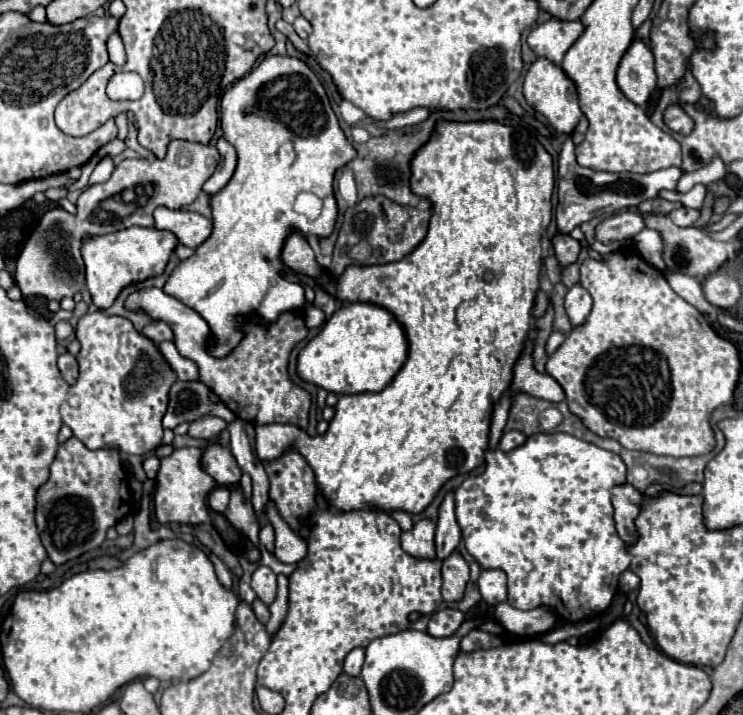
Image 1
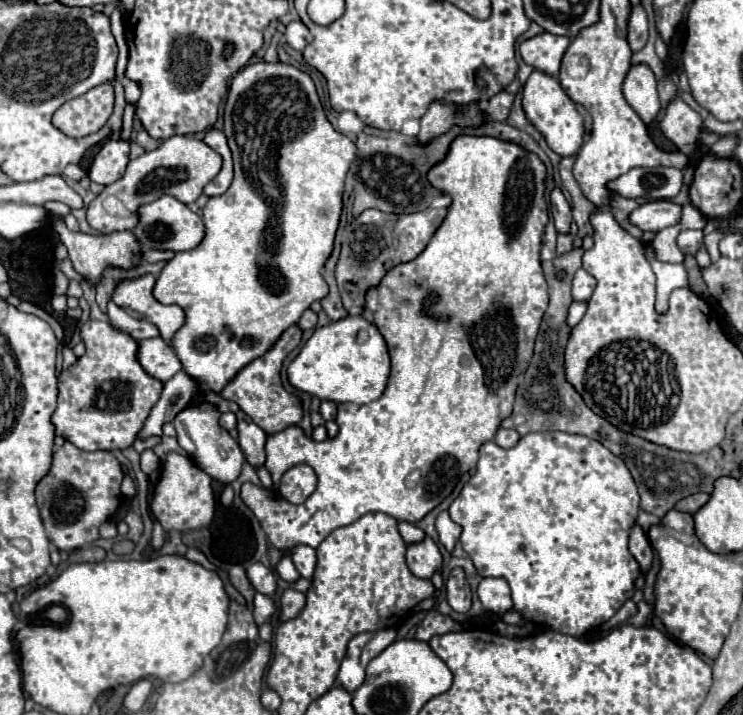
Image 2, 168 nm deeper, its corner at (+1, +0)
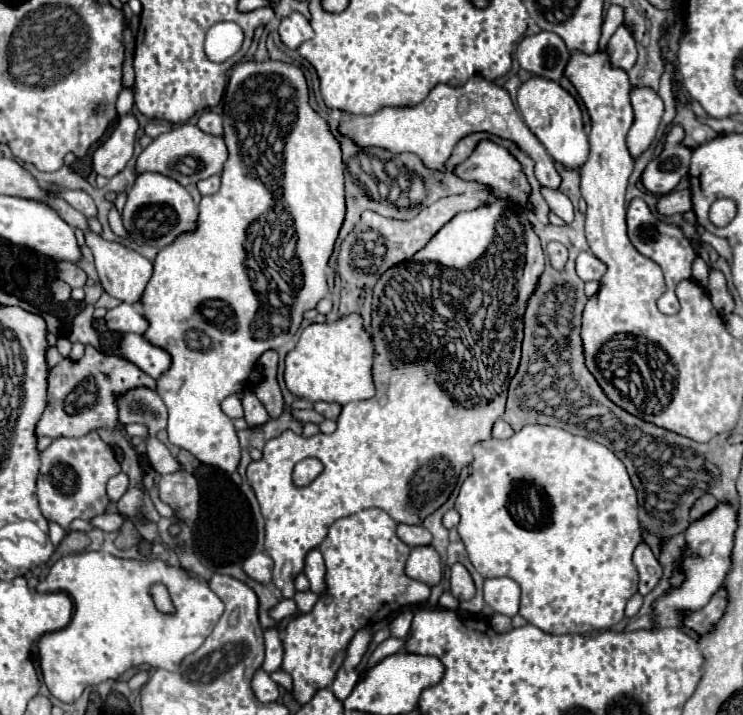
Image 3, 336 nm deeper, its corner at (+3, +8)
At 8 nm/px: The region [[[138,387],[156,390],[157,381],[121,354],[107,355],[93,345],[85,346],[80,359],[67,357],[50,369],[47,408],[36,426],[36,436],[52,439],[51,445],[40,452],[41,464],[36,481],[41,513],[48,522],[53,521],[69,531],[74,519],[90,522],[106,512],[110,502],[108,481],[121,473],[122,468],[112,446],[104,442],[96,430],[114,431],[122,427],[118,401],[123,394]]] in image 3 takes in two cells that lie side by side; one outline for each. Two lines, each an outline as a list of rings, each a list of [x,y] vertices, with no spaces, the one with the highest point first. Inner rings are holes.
[[[87,345],[84,348],[84,355],[80,359],[73,360],[67,357],[50,369],[48,374],[47,408],[44,409],[40,421],[37,423],[36,436],[46,436],[54,440],[59,437],[80,438],[97,429],[114,431],[114,429],[122,427],[119,422],[119,399],[123,397],[123,394],[138,389],[138,387],[156,390],[157,381],[141,371],[137,365],[121,357],[121,354],[114,352],[107,355],[107,353],[93,347],[93,345]]]
[[[96,431],[80,437],[59,437],[40,452],[41,464],[36,481],[36,495],[41,513],[47,521],[53,521],[69,531],[74,519],[91,521],[106,512],[110,499],[107,485],[111,477],[121,473],[119,460],[112,446],[104,442]]]

